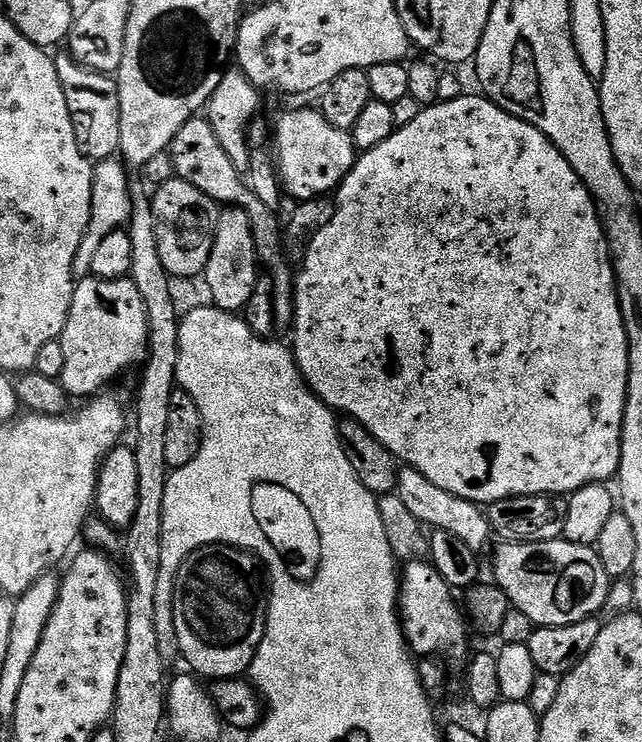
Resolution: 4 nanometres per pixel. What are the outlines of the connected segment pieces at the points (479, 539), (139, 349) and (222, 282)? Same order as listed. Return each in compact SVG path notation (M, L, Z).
M407 466L401 467L396 477L394 494L402 498L406 510L410 510L410 514L414 514L414 518L418 518L420 524L437 532L454 534L454 538L466 542L466 546L470 546L470 550L474 550L477 554L483 553L488 539L493 539L492 527L488 525L485 509L481 505L466 498L450 496L446 490L434 486L434 482L430 482L430 478L426 478L418 470Z
M89 278L79 281L72 289L72 301L66 318L66 326L62 330L59 342L62 354L66 358L66 366L62 366L59 381L69 397L84 396L91 398L111 382L115 376L123 374L127 368L141 363L148 355L148 315L142 302L142 294L138 294L138 286L134 286L131 278L122 280L98 280Z
M239 206L221 207L216 216L210 258L202 273L202 280L208 283L208 292L212 295L211 303L224 312L233 314L244 310L255 292L258 281L256 268L258 269L256 243L252 237L250 218Z

